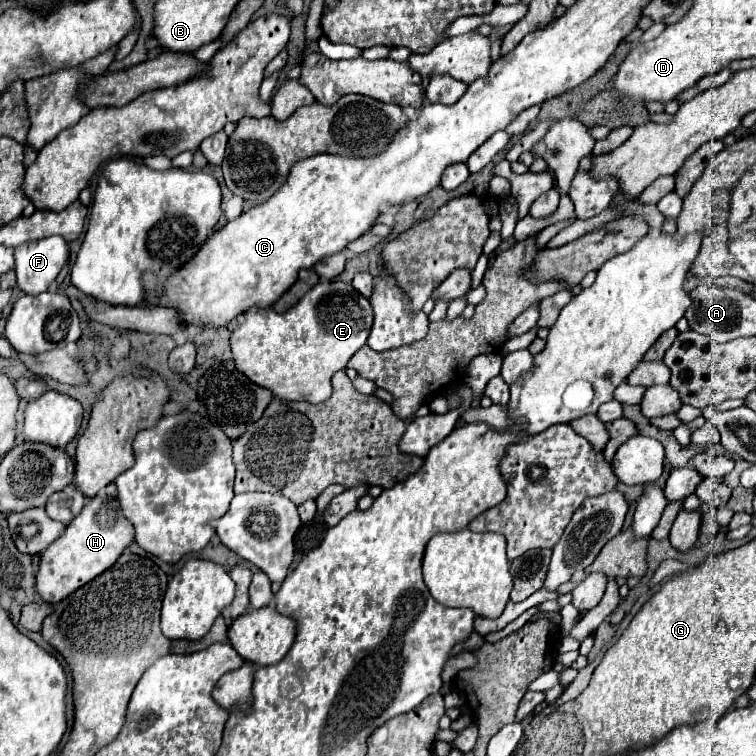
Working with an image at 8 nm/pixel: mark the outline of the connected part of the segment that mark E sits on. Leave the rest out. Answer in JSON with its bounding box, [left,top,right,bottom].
[230,282,372,404]

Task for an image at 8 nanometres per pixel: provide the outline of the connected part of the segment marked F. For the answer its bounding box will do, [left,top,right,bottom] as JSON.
[16,236,68,294]

